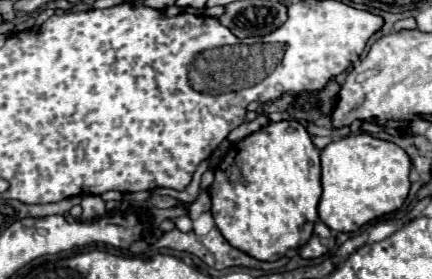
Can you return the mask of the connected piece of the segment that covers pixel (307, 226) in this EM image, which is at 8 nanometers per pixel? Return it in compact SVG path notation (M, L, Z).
M293 119L267 123L259 131L239 141L215 171L215 179L209 189L211 213L221 235L233 247L259 261L277 261L289 249L303 247L313 233L313 223L317 221L317 205L321 197L319 153L321 151L313 145L309 131Z

